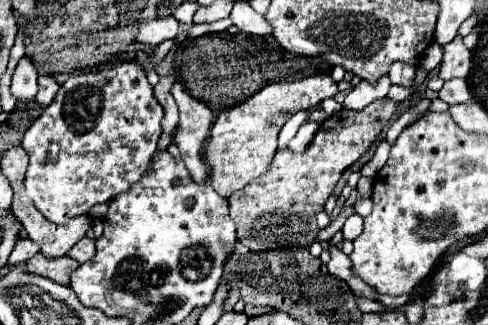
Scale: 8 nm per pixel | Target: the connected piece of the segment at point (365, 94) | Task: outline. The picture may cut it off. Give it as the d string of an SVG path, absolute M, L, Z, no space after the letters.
M382 76L376 84L370 84L370 82L366 82L366 80L362 80L362 82L358 82L350 92L348 92L348 96L346 96L346 100L344 100L344 108L350 108L350 110L362 110L362 108L366 108L368 104L372 104L374 100L380 100L380 98L384 98L386 94L388 94L388 90L390 90L390 80L388 80L388 76Z

